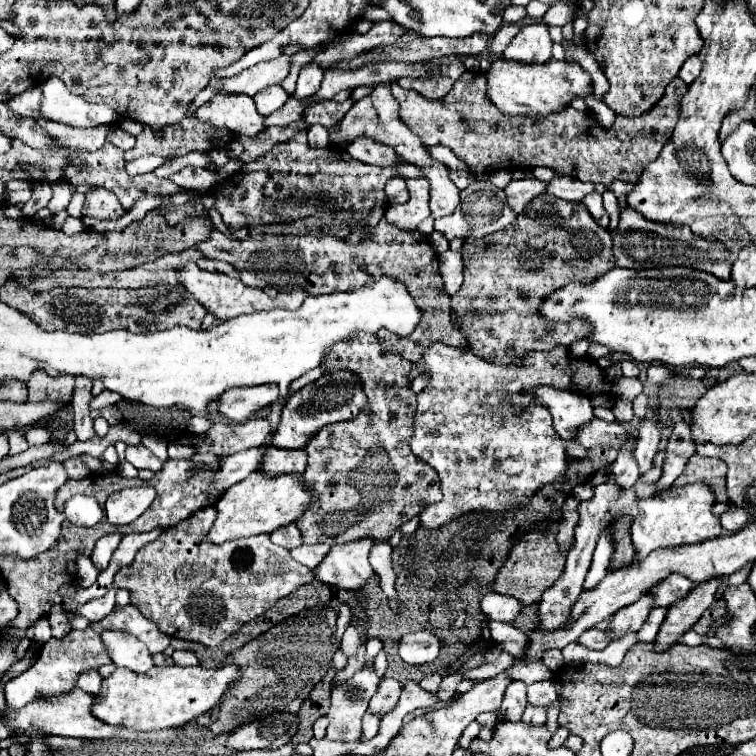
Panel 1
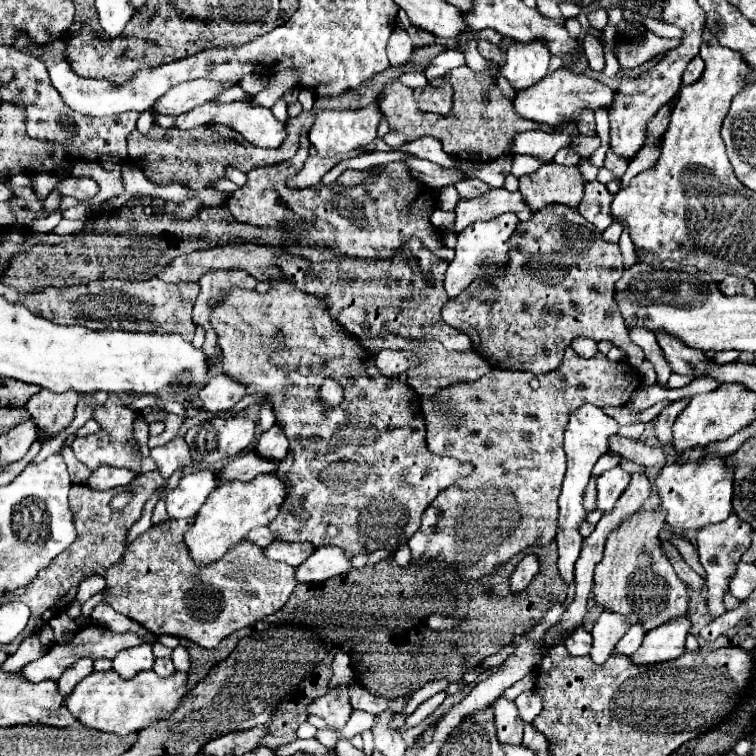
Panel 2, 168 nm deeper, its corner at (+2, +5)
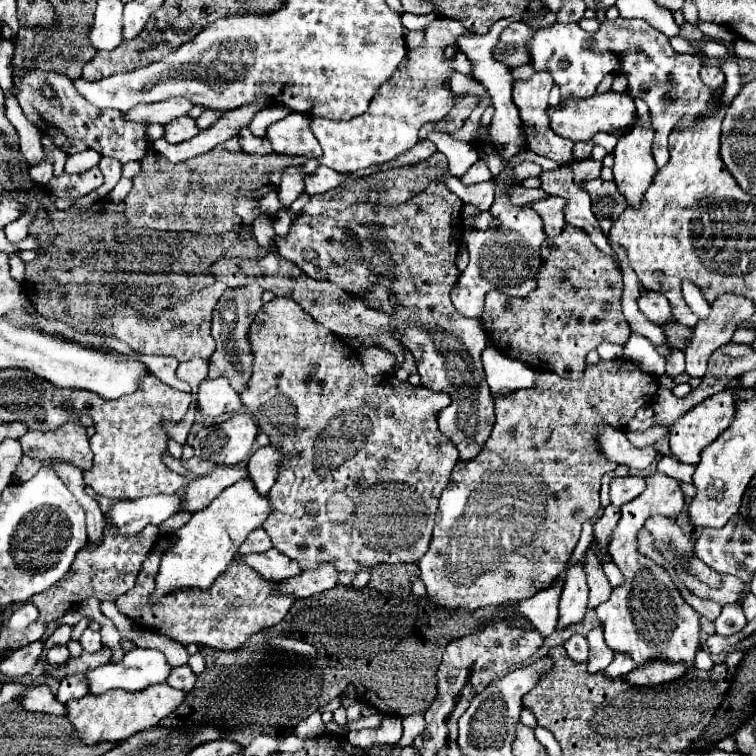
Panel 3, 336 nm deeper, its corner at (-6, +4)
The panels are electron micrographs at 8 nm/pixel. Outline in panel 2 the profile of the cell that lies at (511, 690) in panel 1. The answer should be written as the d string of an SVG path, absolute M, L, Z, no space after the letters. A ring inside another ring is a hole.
M498 698L496 704L496 728L498 728L498 738L504 744L522 744L522 730L524 724L518 716L518 708L514 702L506 700L506 698Z

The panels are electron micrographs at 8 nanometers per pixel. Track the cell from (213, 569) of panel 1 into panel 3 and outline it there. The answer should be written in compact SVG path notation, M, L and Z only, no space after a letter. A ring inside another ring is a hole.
M174 533L160 535L156 547L146 555L146 561L142 563L136 585L114 601L120 613L130 617L136 625L142 625L144 629L166 635L182 645L196 643L212 649L238 649L252 633L258 633L266 627L280 623L296 601L294 595L284 595L278 591L280 583L266 581L260 573L248 567L244 559L236 557L228 565L224 575L216 579L212 589L178 589L164 595L158 603L150 603L150 595L154 593L156 587L154 583L156 583L158 565L164 553L174 543L176 543Z

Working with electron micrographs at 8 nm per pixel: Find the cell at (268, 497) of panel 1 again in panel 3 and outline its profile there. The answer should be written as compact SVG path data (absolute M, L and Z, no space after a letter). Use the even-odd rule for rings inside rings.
M252 479L238 481L224 489L224 493L220 493L206 509L192 513L192 519L176 533L178 541L162 557L160 571L156 575L156 591L150 599L158 601L162 595L176 589L208 589L214 579L226 571L226 565L234 559L250 531L260 529L270 513L270 497L260 495Z

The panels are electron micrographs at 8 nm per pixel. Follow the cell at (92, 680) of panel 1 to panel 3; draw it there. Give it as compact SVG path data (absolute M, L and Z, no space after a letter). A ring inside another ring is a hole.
M78 673L78 675L70 675L70 677L64 677L64 681L60 681L60 687L56 691L56 697L64 703L68 703L70 699L78 699L78 697L84 697L88 693L88 679L86 675Z

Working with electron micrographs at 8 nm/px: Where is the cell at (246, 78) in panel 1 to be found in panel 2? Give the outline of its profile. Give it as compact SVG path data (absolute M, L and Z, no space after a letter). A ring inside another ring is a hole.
M212 80L182 82L178 86L172 86L162 98L158 98L152 106L152 112L178 116L200 104L206 104L208 100L214 100L220 92L222 92L222 84Z

